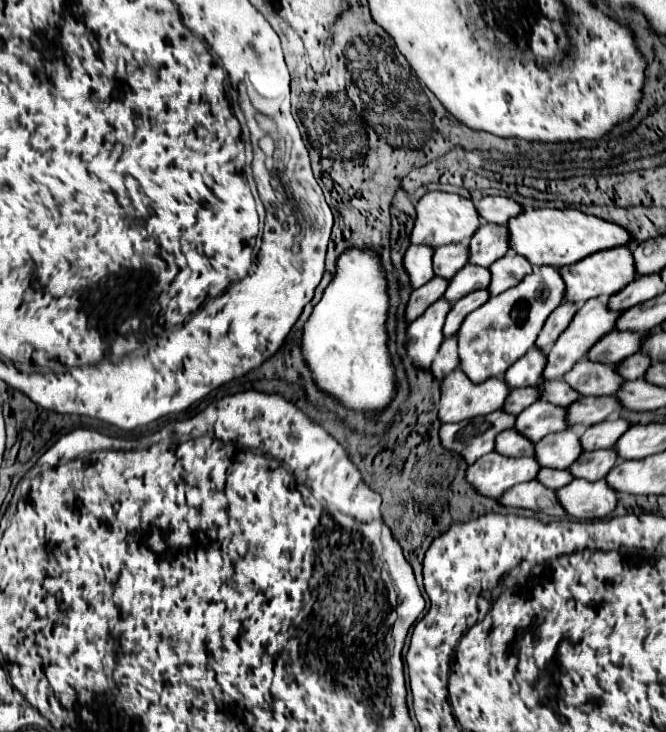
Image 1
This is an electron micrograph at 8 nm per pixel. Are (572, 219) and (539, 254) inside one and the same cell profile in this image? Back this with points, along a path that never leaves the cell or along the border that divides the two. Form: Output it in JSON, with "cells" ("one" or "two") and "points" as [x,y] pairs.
{"cells":"one","points":[[536,255]]}

